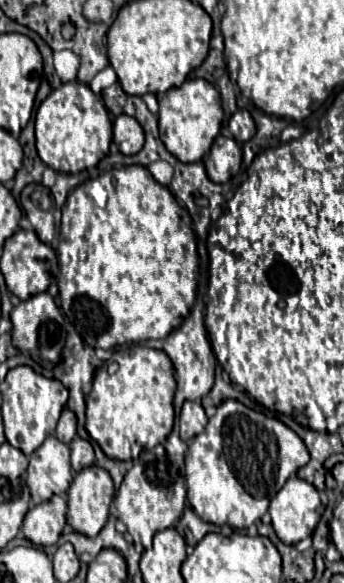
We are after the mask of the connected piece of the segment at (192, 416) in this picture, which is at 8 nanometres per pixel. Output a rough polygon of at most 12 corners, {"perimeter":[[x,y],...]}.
{"perimeter":[[185,401],[181,439],[191,441],[207,425],[201,403]]}

